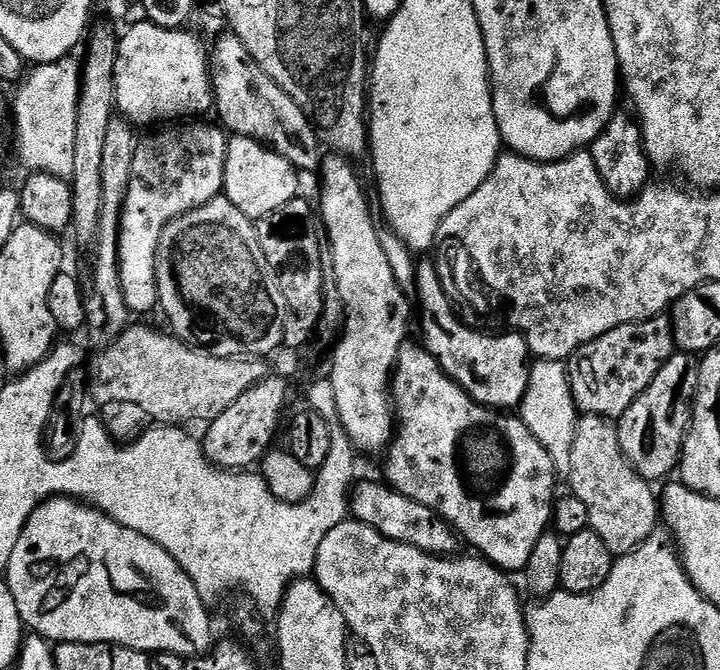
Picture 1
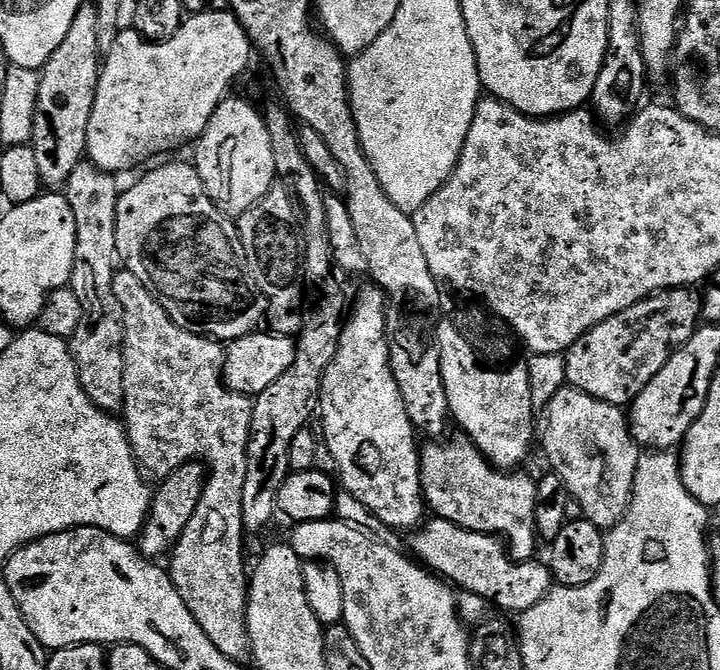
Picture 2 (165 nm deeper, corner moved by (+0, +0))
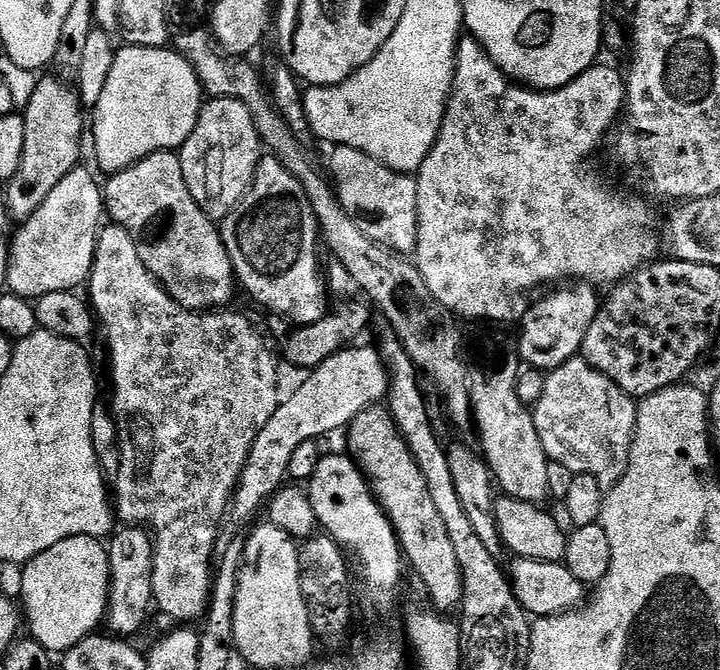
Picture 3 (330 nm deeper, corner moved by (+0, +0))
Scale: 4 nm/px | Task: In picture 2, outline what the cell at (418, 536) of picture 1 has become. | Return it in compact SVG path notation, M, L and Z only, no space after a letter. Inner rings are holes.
M428 518L411 533L411 536L411 553L426 568L445 581L451 582L457 589L473 592L489 605L497 604L504 612L519 614L530 610L530 606L538 606L538 602L542 602L542 598L546 598L554 587L554 575L547 563L539 564L539 559L536 558L531 560L516 559L497 537L490 536L487 532L466 530L449 520Z

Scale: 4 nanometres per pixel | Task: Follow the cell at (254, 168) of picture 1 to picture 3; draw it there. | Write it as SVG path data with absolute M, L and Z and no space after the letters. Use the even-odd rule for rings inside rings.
M234 98L209 99L201 107L200 117L194 126L194 134L186 138L186 142L178 150L178 155L182 162L182 178L186 178L186 186L190 194L194 194L194 202L198 202L198 206L202 206L204 213L213 220L223 221L251 188L252 179L256 176L256 168L262 159L260 135L254 126L254 118L250 118L250 110L246 110L246 106L242 106L242 102Z

